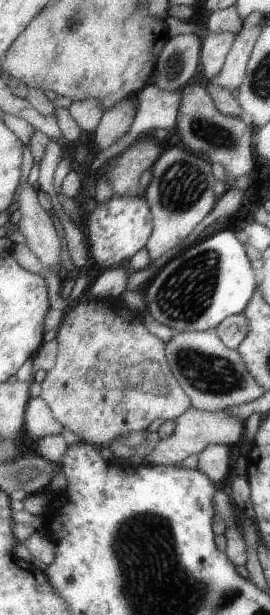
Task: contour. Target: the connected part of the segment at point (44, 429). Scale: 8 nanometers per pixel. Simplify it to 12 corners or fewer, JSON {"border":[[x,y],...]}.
{"border":[[42,395],[31,398],[27,434],[62,438],[65,425]]}

